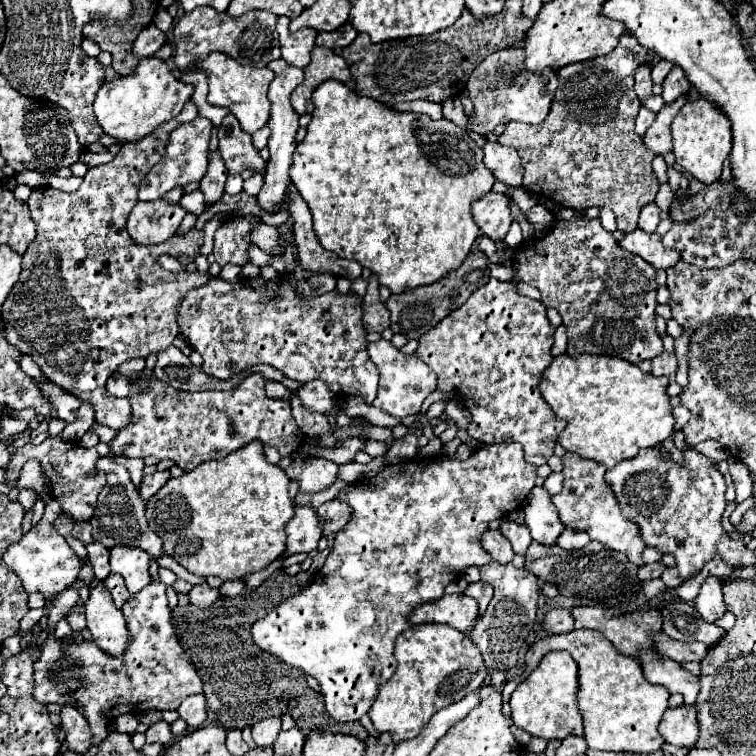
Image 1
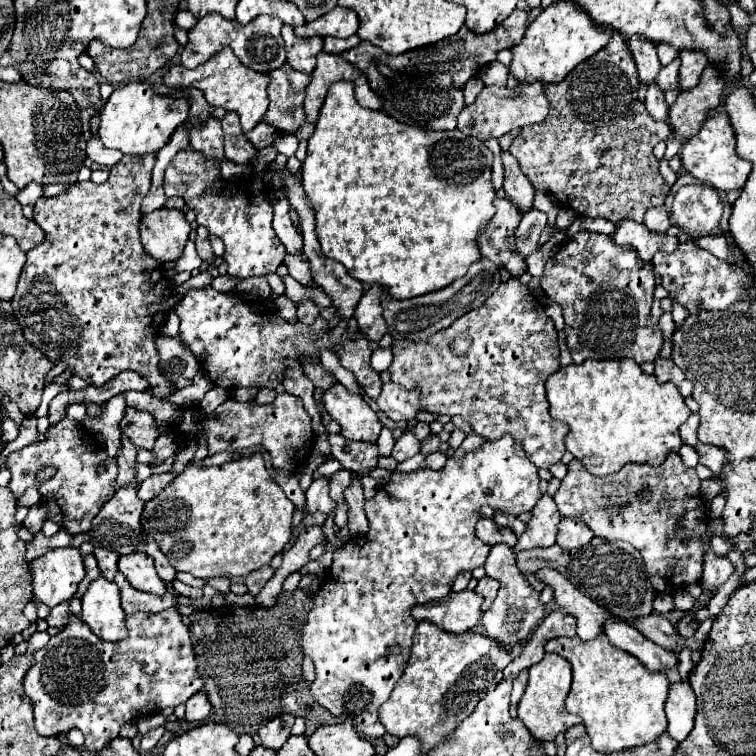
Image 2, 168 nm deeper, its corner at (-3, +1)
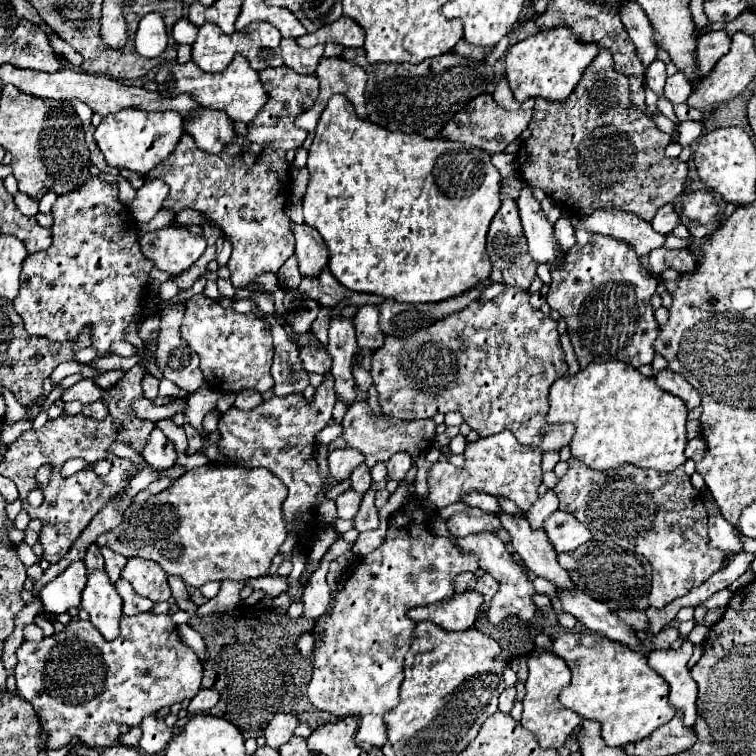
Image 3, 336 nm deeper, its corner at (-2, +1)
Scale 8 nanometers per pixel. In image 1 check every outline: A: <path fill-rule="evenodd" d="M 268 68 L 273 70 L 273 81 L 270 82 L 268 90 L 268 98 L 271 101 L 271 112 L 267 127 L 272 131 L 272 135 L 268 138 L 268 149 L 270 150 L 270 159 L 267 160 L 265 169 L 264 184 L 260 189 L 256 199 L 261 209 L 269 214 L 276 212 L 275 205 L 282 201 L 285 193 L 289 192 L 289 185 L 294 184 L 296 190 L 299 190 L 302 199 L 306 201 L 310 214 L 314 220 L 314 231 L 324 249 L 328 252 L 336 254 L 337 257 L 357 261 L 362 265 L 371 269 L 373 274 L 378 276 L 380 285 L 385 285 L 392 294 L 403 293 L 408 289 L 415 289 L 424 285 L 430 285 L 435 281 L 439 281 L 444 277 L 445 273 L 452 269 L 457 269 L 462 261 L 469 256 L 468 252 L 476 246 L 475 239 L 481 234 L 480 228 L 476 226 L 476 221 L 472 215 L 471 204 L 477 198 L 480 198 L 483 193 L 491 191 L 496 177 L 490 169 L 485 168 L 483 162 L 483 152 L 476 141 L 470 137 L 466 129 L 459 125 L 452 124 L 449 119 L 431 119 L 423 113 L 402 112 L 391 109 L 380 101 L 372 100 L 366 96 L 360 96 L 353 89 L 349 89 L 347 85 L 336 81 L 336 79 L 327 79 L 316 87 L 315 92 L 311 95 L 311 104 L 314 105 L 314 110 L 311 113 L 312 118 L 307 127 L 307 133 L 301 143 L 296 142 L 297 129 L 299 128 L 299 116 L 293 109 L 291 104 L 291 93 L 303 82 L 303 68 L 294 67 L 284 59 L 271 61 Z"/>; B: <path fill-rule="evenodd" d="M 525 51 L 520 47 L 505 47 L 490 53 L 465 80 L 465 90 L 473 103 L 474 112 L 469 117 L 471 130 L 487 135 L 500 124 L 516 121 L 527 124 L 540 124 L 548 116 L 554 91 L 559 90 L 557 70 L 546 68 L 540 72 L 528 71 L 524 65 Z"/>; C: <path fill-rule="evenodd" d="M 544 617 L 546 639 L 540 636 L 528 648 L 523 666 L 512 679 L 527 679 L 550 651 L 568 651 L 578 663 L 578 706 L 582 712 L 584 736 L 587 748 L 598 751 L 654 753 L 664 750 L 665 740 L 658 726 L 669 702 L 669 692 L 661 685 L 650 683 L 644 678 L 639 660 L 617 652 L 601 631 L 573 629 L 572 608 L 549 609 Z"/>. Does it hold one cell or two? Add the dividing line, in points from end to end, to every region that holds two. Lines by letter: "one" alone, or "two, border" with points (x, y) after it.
A: two, border (297, 143), (288, 171), (291, 183)
B: one
C: two, border (573, 630), (560, 634), (546, 634)

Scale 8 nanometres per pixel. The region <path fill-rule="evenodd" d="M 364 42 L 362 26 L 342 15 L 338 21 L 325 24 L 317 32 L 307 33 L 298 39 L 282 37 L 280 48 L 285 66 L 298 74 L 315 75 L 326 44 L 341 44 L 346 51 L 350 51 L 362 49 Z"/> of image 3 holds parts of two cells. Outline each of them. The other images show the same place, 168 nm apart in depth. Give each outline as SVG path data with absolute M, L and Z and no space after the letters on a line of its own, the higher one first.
M341 16L338 21L325 24L317 32L307 33L299 36L297 44L301 48L309 49L318 44L341 44L346 51L362 49L365 42L365 32L358 22L351 20L350 17Z
M282 37L280 42L282 59L285 66L303 75L315 75L319 60L323 58L325 45L318 44L304 49L297 44L297 39Z

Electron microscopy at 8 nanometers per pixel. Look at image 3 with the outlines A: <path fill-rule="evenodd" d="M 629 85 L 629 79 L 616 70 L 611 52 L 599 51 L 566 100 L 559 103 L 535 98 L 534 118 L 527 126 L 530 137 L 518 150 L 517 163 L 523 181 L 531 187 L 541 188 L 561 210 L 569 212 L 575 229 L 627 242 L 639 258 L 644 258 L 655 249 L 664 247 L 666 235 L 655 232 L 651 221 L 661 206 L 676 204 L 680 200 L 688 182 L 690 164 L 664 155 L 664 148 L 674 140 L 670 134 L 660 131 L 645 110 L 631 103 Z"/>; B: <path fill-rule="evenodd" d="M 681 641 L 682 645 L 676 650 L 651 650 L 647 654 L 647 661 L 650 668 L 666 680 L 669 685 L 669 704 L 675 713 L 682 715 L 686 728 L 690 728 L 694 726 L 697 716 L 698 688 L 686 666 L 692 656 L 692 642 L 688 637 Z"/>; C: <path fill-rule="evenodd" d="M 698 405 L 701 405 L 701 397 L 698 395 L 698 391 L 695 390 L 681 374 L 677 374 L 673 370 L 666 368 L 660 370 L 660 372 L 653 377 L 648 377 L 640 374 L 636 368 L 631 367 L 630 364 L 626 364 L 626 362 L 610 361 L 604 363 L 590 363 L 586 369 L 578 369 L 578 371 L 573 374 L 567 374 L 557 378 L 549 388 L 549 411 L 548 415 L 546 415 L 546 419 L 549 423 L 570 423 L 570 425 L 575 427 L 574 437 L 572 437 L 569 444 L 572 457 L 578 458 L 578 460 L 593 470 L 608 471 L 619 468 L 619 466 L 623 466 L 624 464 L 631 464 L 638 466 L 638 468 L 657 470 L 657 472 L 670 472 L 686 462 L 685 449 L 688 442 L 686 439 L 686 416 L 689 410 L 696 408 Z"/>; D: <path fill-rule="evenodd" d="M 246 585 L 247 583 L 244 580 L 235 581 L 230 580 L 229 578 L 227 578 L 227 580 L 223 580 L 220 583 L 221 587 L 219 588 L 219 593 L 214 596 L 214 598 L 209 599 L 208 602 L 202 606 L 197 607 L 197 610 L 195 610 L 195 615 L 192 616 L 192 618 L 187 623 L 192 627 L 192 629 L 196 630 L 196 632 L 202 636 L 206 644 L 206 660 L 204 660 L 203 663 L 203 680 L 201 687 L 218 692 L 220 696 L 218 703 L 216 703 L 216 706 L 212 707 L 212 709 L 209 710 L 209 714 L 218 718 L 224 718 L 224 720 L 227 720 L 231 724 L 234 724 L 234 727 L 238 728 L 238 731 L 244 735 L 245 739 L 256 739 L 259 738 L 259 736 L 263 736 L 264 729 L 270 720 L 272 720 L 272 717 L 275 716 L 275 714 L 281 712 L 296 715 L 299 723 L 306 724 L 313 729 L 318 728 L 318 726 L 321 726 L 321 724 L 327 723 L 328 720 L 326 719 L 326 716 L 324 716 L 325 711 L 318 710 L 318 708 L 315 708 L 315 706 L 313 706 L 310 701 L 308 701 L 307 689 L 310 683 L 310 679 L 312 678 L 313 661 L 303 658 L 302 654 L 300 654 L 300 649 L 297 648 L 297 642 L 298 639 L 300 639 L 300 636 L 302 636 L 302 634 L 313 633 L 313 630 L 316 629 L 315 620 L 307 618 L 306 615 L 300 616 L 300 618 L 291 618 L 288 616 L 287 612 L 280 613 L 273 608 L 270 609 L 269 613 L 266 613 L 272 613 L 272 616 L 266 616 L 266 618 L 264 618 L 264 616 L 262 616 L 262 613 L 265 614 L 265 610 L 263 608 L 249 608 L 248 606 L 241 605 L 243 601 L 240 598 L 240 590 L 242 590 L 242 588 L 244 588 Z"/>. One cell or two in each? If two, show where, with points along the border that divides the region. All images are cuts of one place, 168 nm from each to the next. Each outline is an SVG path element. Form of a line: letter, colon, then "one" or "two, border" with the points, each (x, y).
A: two, border (571, 217), (589, 214), (596, 209), (618, 209), (641, 216), (650, 222)
B: one
C: two, border (653, 376), (655, 383), (678, 397), (685, 404), (688, 411)
D: two, border (240, 605), (229, 611), (212, 612), (201, 616), (195, 615)

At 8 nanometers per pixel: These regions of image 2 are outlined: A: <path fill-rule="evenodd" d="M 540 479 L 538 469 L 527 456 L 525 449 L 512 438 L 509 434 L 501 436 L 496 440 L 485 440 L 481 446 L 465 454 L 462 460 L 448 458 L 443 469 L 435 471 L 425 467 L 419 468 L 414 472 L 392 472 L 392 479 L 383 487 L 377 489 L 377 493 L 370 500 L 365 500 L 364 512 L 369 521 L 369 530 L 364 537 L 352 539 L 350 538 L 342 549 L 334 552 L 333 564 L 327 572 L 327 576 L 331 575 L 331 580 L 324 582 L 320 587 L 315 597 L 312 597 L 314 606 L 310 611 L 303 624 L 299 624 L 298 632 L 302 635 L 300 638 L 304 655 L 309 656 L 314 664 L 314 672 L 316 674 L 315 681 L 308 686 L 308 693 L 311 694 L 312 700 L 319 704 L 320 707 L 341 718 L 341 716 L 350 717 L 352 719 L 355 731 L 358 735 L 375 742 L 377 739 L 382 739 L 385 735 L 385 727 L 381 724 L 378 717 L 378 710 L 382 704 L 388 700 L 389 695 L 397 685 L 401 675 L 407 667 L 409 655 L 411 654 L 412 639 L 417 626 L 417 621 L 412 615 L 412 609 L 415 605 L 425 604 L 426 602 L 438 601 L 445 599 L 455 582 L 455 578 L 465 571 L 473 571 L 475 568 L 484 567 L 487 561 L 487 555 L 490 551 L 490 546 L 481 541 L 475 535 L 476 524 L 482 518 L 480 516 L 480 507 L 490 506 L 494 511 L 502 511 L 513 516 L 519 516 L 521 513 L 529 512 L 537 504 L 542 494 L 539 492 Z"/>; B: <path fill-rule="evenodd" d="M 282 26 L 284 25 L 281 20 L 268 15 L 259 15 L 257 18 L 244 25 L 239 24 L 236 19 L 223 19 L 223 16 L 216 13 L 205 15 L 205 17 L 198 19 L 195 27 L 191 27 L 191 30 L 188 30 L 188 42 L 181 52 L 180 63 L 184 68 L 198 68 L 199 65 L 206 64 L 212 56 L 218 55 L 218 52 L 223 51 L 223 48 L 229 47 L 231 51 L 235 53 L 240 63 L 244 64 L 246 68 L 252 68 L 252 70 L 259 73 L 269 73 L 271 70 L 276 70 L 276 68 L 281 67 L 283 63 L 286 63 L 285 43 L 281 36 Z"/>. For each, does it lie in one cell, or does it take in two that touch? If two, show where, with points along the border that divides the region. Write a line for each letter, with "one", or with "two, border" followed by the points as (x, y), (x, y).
A: one
B: one

